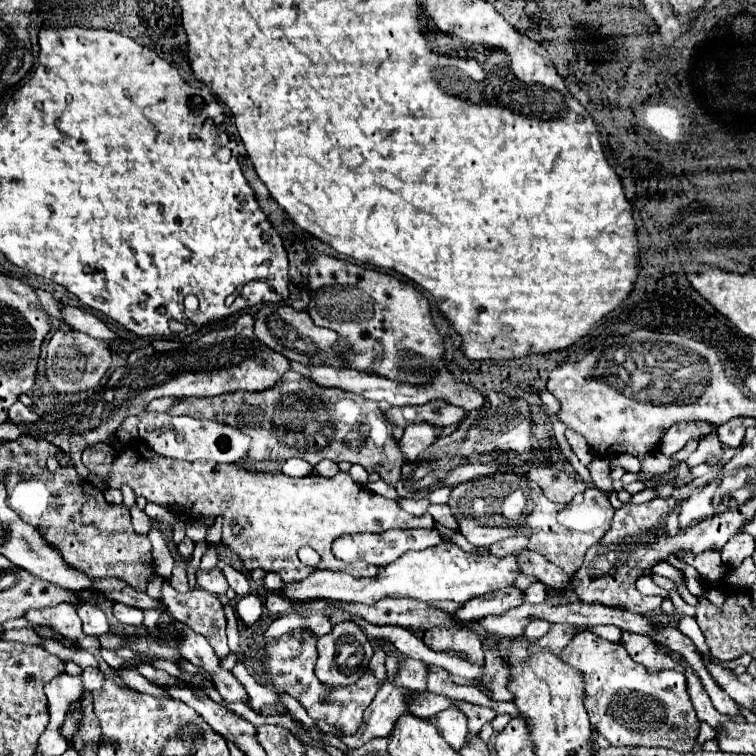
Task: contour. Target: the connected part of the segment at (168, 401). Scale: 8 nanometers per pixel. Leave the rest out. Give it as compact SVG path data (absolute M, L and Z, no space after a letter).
M158 398L158 400L152 400L146 406L146 412L166 412L174 404L174 400L176 398Z

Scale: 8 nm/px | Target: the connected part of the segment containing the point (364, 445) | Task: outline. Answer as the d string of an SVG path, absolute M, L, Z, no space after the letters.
M290 370L276 386L262 392L228 392L204 398L178 398L168 414L186 414L238 428L242 434L252 438L250 450L244 456L246 462L284 462L288 458L302 458L316 466L324 458L334 462L346 460L350 464L358 462L368 472L378 472L390 486L396 486L402 466L406 464L378 402L370 402L344 390L316 386L294 370Z

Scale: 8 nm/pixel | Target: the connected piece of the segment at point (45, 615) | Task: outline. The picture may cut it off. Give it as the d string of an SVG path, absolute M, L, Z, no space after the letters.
M64 602L64 604L52 606L52 608L28 610L28 612L24 614L24 620L26 620L26 622L30 622L30 624L40 624L40 626L50 626L50 628L54 628L56 632L60 632L60 634L62 634L62 636L66 636L68 640L76 640L80 648L90 650L98 660L102 660L102 658L100 658L100 654L98 654L98 638L96 638L96 636L86 636L86 634L82 632L82 620L80 620L80 616L76 614L76 604Z

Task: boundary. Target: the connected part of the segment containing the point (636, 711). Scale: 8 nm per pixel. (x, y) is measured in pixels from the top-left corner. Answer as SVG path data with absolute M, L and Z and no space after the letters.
M590 630L578 632L560 656L584 672L584 706L590 722L612 746L662 746L676 752L694 748L700 726L682 672L666 670L650 676L630 658L620 642L604 640Z

